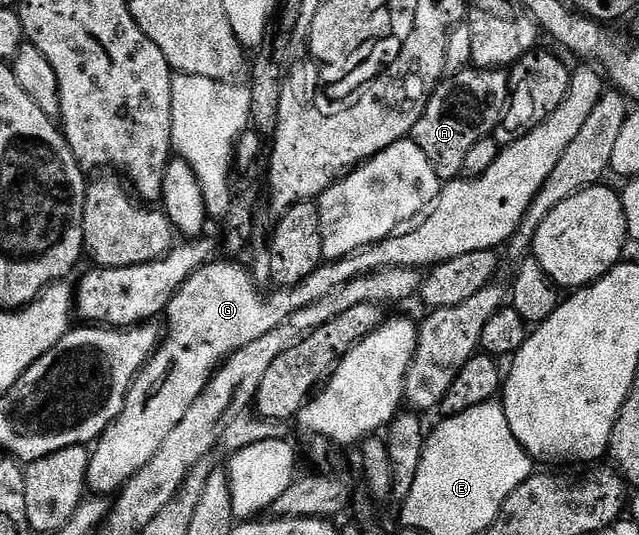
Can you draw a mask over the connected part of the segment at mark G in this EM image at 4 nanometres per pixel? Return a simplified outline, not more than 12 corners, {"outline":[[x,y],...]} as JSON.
{"outline":[[571,74],[556,113],[421,220],[269,293],[205,263],[90,451],[120,492],[236,349],[369,271],[509,244],[604,90]]}

